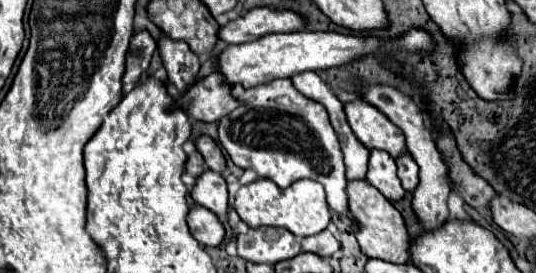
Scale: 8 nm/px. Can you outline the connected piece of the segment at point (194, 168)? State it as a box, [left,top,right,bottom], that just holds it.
[185,150,205,178]

